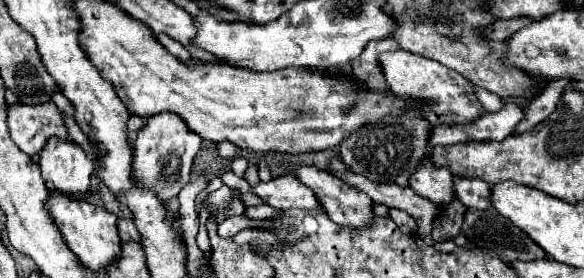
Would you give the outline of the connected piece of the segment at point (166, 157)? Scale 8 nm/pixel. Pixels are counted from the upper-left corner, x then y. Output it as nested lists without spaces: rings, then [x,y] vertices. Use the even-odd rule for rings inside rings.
[[[161,113],[149,117],[133,143],[133,165],[131,165],[133,185],[145,191],[153,191],[161,201],[177,197],[177,193],[189,183],[191,165],[199,147],[201,137],[193,133],[181,117],[173,113]]]

